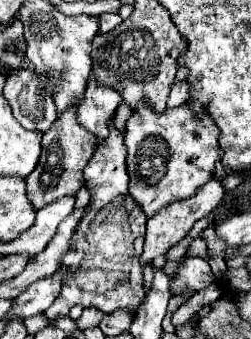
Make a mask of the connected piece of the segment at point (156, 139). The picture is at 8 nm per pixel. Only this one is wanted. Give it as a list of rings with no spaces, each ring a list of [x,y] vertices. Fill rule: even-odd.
[[[142,102],[126,122],[128,146],[128,172],[130,194],[150,218],[158,208],[194,196],[196,188],[214,176],[214,164],[220,156],[218,148],[220,130],[214,120],[204,112],[192,112],[190,104],[154,112],[150,104]]]

